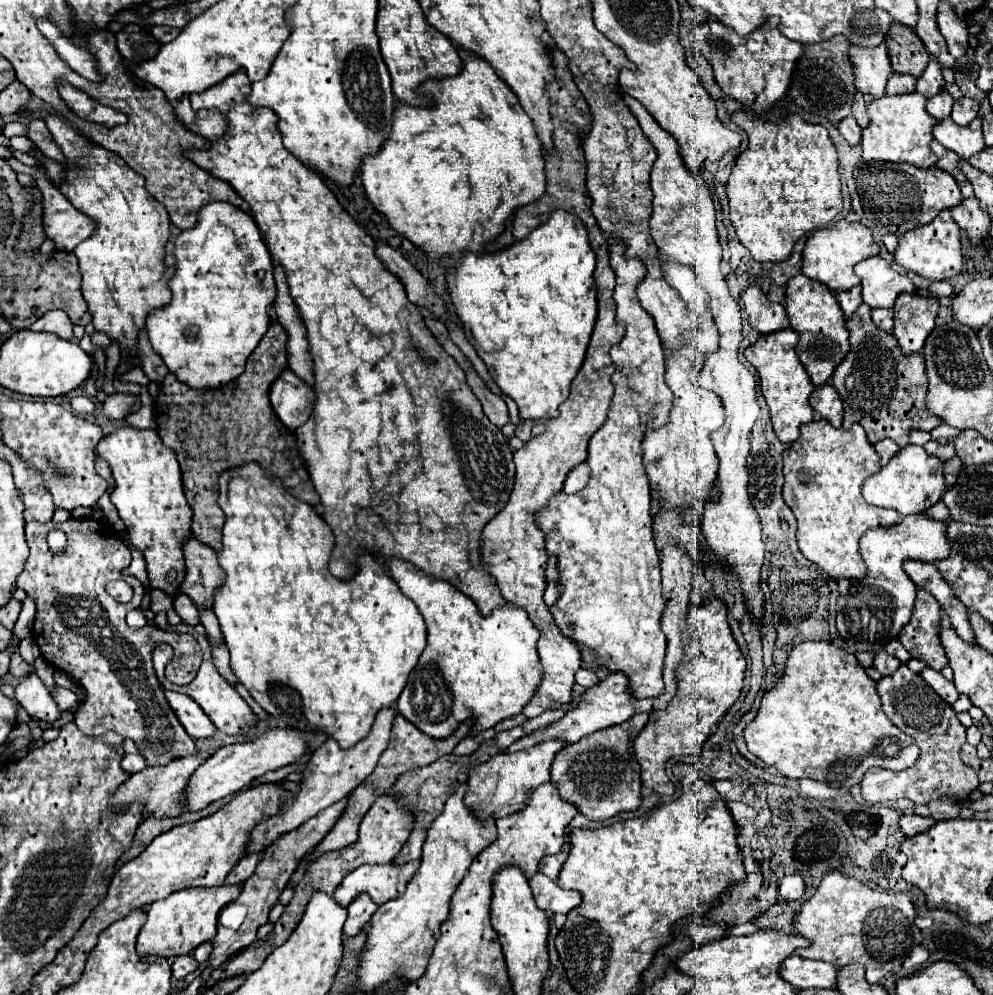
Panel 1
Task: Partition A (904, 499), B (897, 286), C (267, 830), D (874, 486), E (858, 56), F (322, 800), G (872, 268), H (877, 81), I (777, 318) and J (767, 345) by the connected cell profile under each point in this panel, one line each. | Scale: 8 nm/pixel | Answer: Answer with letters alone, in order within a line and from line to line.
A D
B G
C F
E H
I
J

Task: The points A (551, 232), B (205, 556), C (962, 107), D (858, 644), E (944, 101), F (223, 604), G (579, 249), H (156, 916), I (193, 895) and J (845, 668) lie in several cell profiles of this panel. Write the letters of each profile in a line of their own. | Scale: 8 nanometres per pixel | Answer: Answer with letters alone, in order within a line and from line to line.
A G
B
C
D
E
F
H I
J

